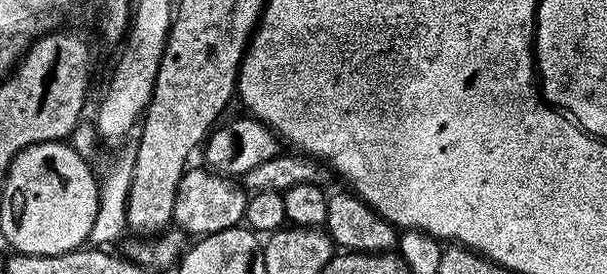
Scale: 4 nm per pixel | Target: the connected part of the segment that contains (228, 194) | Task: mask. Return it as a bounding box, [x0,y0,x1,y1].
[173,164,249,236]

